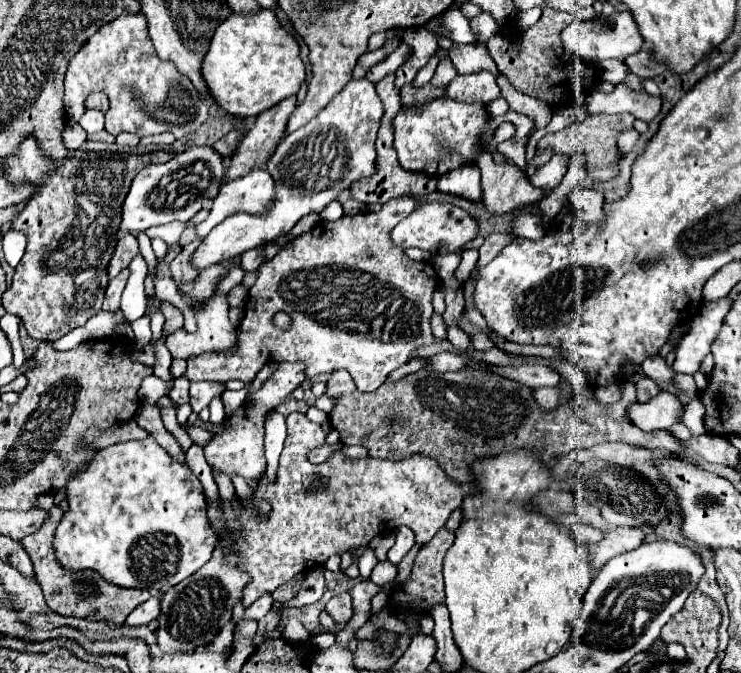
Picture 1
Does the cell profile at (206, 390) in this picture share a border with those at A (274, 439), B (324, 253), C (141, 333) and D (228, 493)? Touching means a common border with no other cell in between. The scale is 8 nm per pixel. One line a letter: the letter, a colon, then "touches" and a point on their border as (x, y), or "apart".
A: apart
B: touches (207, 381)
C: apart
D: apart

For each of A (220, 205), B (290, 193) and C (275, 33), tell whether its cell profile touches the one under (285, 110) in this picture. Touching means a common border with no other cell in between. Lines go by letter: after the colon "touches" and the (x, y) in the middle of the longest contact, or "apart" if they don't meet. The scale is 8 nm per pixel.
A: touches (246, 174)
B: touches (273, 152)
C: touches (274, 105)

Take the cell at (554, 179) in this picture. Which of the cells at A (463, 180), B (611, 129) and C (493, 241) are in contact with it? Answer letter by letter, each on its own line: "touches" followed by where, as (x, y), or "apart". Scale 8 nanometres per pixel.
A: apart
B: touches (561, 153)
C: apart

